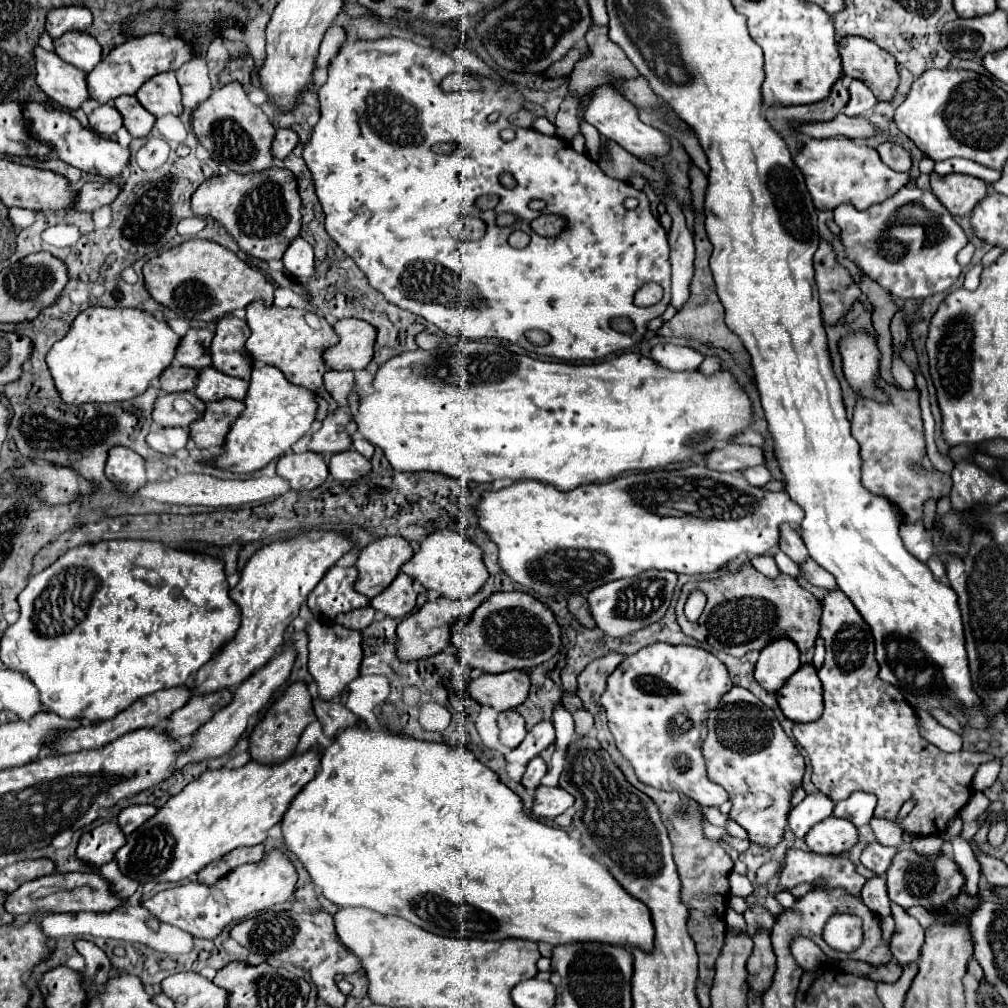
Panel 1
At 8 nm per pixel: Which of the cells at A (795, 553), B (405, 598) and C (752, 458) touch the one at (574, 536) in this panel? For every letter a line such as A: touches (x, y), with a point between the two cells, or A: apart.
A: touches (780, 528)
B: apart
C: touches (722, 471)

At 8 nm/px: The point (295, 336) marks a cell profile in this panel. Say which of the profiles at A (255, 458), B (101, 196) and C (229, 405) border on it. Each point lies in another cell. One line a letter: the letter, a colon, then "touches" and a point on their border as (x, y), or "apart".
A: touches (286, 378)
B: apart
C: apart

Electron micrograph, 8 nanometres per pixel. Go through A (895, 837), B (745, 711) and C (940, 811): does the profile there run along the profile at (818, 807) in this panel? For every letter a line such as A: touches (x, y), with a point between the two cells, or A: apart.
A: apart
B: touches (786, 818)
C: touches (826, 795)

